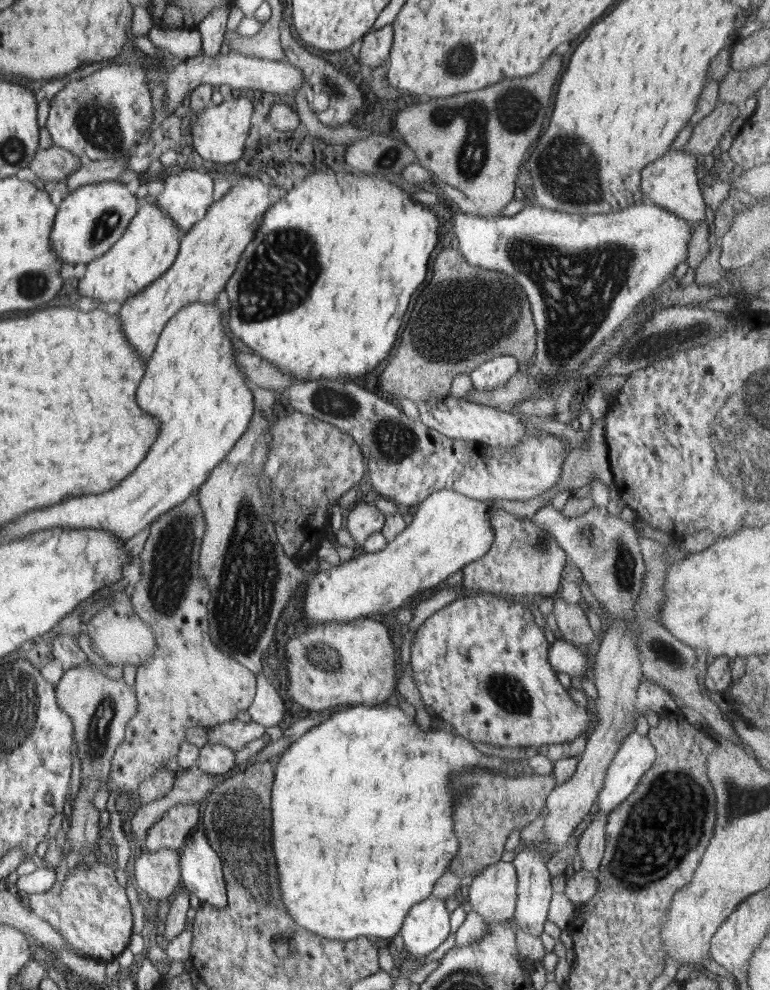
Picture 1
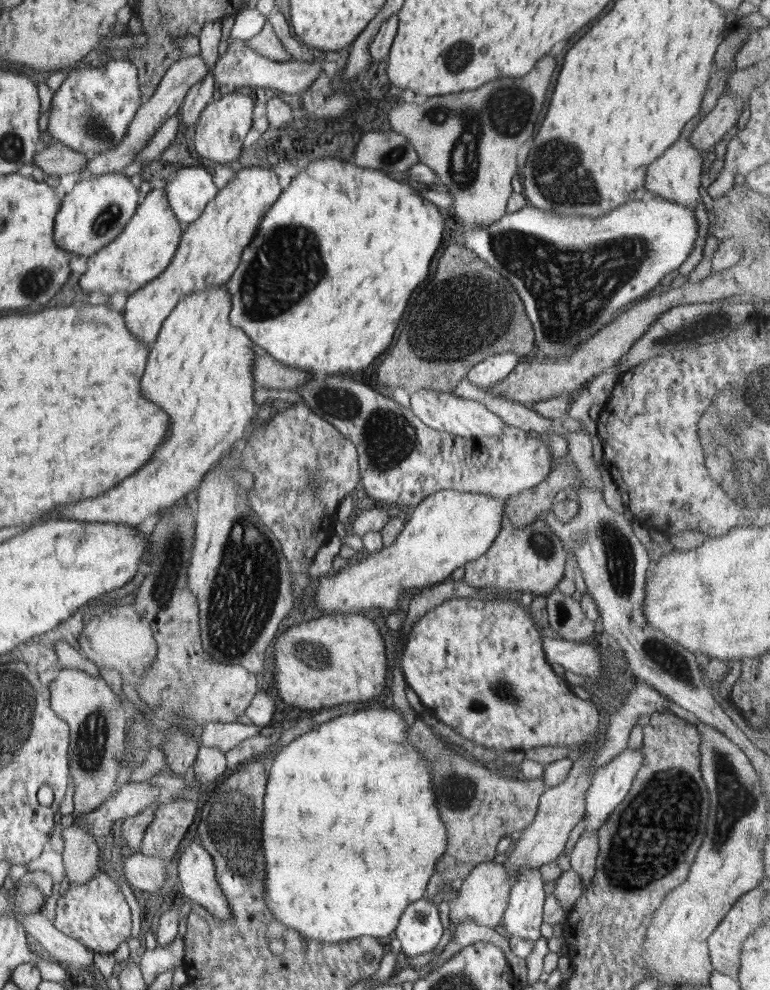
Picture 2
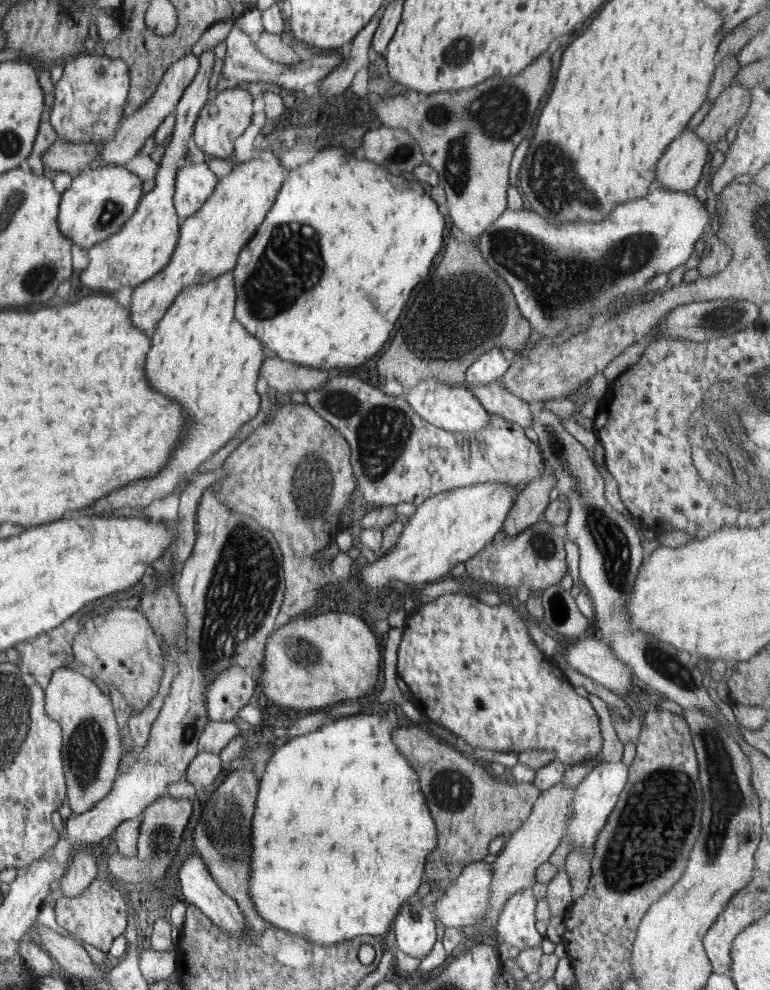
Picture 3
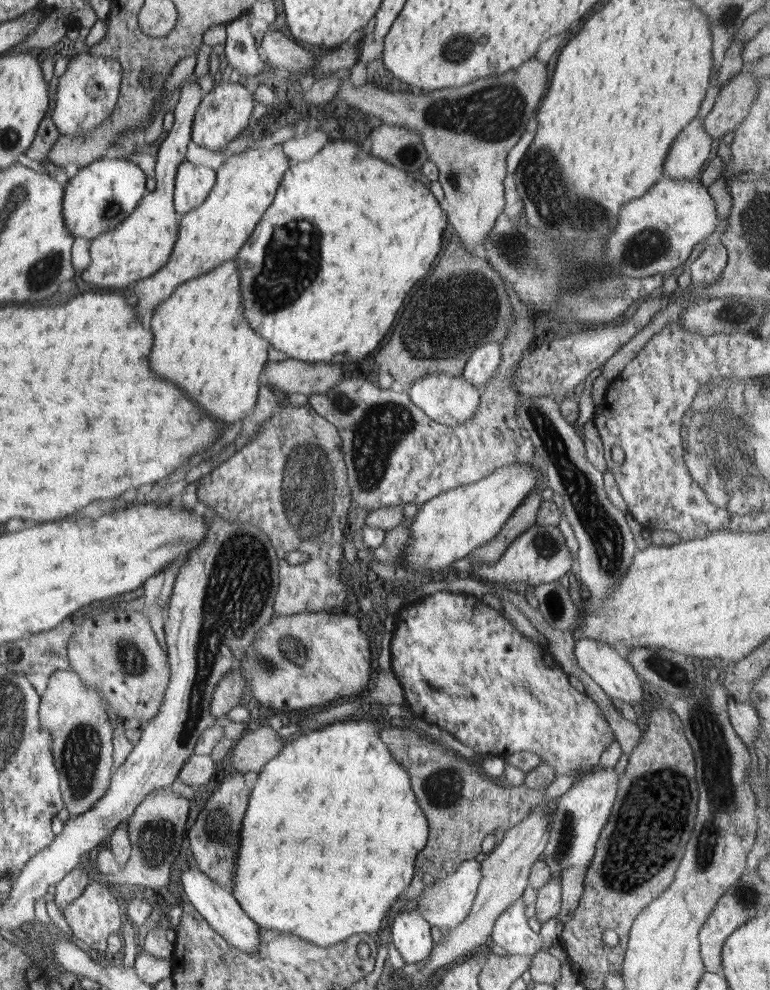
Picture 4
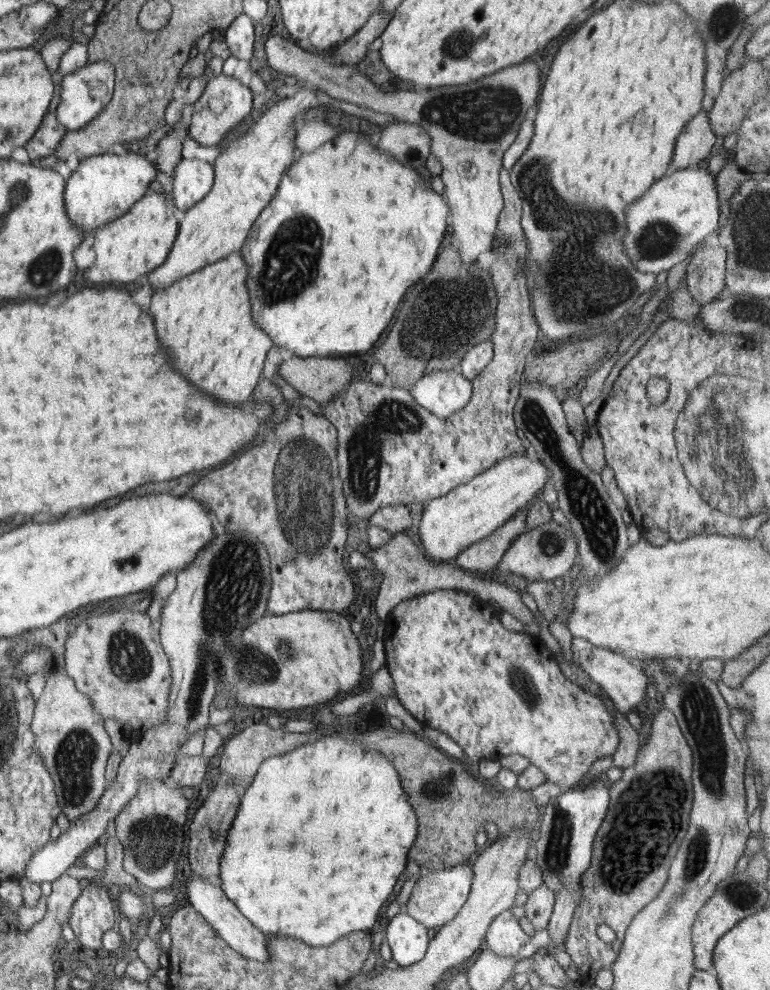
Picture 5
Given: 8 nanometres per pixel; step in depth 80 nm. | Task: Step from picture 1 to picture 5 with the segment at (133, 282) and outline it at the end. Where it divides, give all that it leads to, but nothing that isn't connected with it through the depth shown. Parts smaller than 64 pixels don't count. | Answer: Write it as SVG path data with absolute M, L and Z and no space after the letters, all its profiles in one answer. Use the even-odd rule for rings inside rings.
M184 123L176 124L170 129L167 136L161 139L158 143L158 158L155 163L157 169L161 174L161 179L168 184L166 188L171 192L170 182L172 179L172 172L175 166L183 159L182 156L182 139L188 133L188 126ZM149 192L140 202L135 203L126 215L105 224L94 232L93 250L96 260L84 276L90 282L137 282L138 276L151 273L164 264L173 248L179 231L178 220L174 217L172 193Z

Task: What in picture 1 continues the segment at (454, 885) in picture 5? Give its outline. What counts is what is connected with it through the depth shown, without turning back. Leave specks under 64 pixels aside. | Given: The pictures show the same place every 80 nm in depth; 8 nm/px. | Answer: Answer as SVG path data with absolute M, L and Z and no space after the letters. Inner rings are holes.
M512 861L491 864L468 886L472 911L483 916L488 925L513 918L518 900L518 873Z

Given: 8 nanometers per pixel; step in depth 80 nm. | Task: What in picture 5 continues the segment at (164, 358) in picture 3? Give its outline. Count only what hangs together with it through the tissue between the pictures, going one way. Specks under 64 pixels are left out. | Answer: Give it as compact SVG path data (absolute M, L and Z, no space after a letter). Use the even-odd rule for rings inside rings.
M234 252L179 278L168 288L157 288L149 311L162 346L170 352L174 370L223 404L252 401L268 350L273 346L272 339L252 319L244 262L241 252Z

